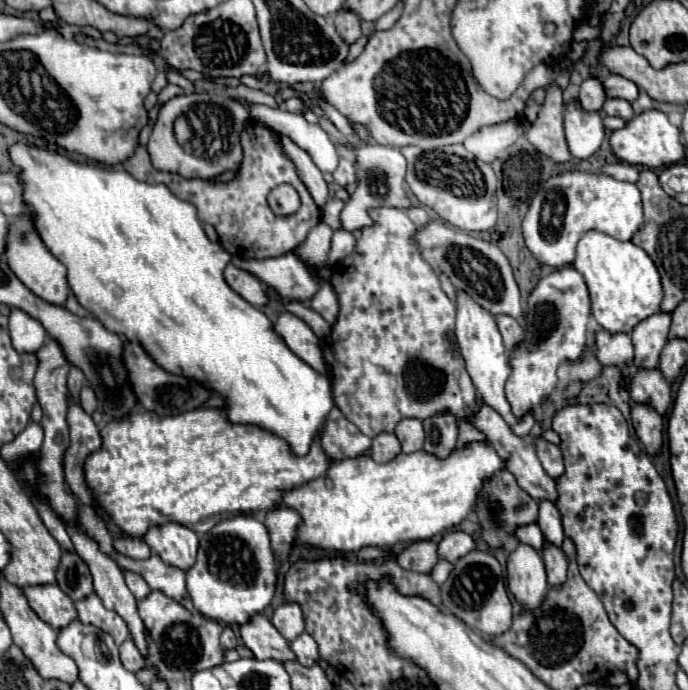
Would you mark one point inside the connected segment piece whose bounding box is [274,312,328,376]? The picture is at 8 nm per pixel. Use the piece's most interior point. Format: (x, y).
(296, 333)

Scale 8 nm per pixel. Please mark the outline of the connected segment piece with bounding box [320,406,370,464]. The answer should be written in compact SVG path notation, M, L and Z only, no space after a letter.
M338 406L332 408L326 426L322 430L322 450L328 460L340 462L344 458L356 458L356 454L364 454L370 450L370 438L364 436L358 426L354 426Z

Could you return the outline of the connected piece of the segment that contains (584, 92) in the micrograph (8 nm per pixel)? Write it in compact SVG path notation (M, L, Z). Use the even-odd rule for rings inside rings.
M588 76L580 86L578 98L586 110L600 110L606 100L606 90L602 86L602 80L596 76Z

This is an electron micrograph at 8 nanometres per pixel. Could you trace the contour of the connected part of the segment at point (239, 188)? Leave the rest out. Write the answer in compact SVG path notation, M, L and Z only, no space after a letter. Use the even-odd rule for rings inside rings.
M248 122L246 130L242 132L242 148L244 148L244 160L240 164L240 172L232 182L226 182L226 184L212 184L208 180L186 180L178 174L158 172L152 168L144 146L140 146L134 152L134 156L128 158L122 166L134 178L144 182L154 182L154 184L166 184L174 196L194 204L198 208L198 218L216 228L220 236L220 244L232 256L240 256L244 260L272 258L272 256L282 256L286 252L296 250L306 240L308 232L320 222L322 218L320 208L314 204L304 182L300 180L296 166L280 150L280 144L270 128L256 122ZM284 182L292 184L302 198L302 208L298 210L298 214L292 214L290 218L278 218L266 206L266 194L274 186Z

